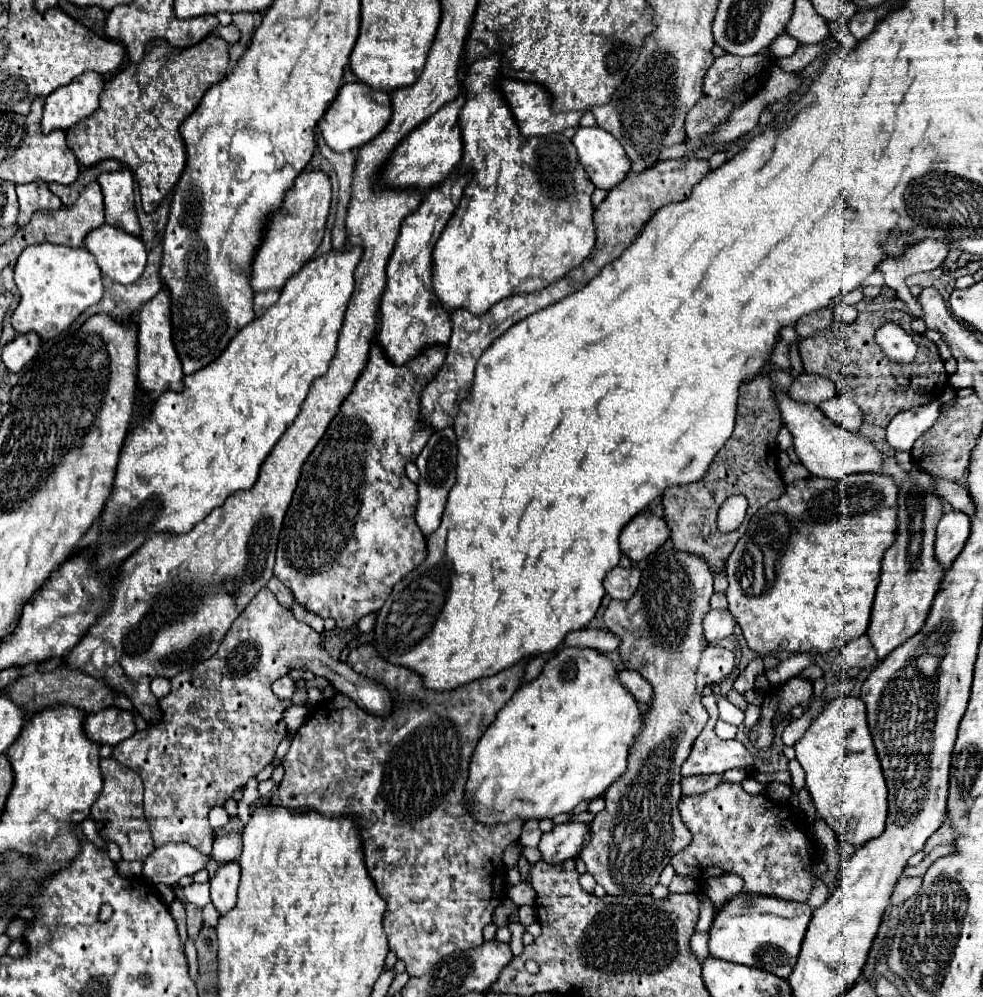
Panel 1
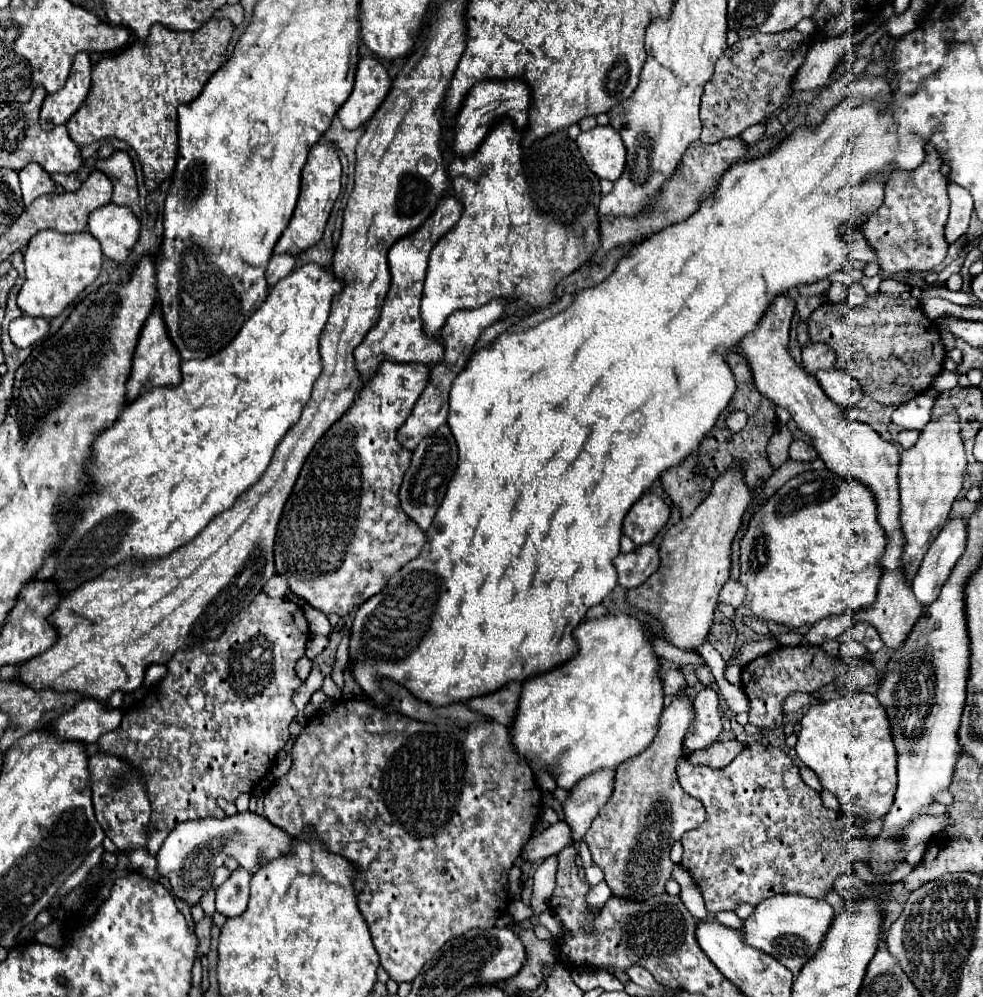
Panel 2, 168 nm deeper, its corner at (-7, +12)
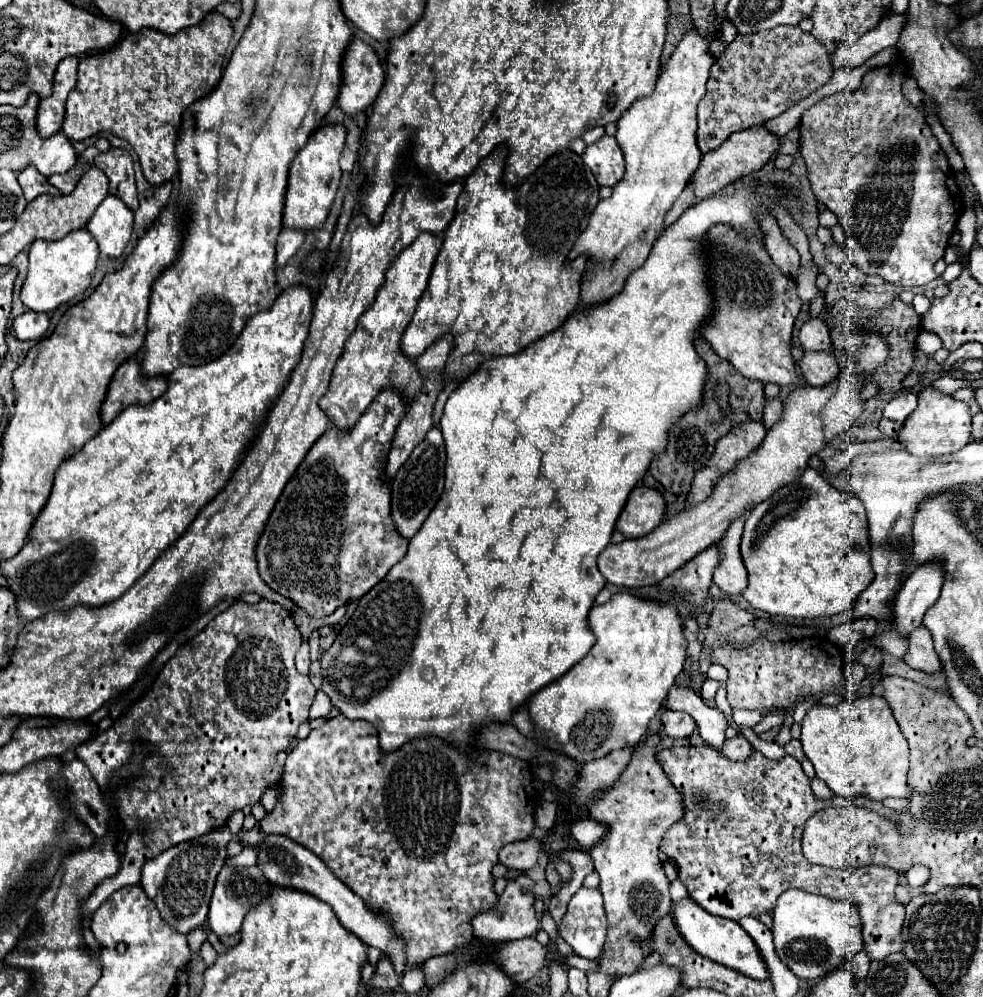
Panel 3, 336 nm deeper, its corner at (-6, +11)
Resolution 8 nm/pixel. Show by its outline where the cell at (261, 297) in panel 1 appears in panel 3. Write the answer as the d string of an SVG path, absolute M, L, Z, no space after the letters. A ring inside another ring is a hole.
M288 228L280 230L278 242L276 242L276 264L278 268L288 262L288 258L302 246L304 232L288 232Z

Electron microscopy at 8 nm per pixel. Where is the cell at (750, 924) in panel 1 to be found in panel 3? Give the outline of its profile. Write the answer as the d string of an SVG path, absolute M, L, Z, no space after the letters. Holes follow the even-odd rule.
M786 890L772 912L774 944L780 960L798 976L806 980L820 980L832 970L844 966L862 950L860 916L856 900L832 900L828 896L814 896L804 890ZM800 944L810 944L802 948ZM816 976L816 978L812 978Z

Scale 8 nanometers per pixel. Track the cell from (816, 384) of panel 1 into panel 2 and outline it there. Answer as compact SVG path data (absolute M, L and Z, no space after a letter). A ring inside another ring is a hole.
M809 343L803 349L803 367L809 375L815 375L817 371L827 371L835 367L835 355L833 349L823 343Z

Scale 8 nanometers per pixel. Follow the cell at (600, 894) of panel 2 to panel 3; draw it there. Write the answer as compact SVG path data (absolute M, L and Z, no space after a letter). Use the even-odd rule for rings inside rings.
M582 886L572 896L560 932L576 954L590 960L600 958L606 940L606 914L600 890Z

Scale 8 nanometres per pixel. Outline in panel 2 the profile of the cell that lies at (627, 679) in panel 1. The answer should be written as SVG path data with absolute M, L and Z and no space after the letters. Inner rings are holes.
M661 667L659 669L659 677L661 677L661 683L663 683L665 695L675 697L681 691L681 687L685 687L685 679L683 679L683 673L679 669Z

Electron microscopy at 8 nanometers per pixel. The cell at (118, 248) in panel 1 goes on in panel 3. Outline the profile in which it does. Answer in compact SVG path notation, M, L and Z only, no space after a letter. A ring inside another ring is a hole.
M110 194L98 206L96 214L92 214L86 228L96 238L102 254L110 258L120 258L130 240L132 222L132 210L122 200Z

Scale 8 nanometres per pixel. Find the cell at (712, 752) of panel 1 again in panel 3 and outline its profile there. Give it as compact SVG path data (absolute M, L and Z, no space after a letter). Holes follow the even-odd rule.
M668 710L660 716L660 730L662 734L670 736L670 738L688 738L692 734L692 730L696 728L696 722L690 714L686 712L674 712L674 710Z

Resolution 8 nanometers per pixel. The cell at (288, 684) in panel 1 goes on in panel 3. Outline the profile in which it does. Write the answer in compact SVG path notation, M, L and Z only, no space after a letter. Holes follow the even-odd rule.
M302 642L298 654L296 654L296 668L300 674L308 674L310 666L310 654L308 654L308 642Z

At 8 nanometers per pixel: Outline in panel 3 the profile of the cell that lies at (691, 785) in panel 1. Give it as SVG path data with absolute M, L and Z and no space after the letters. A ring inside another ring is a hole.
M738 734L738 736L730 738L730 740L726 740L720 752L730 760L742 762L742 760L748 760L752 756L752 744L742 734Z

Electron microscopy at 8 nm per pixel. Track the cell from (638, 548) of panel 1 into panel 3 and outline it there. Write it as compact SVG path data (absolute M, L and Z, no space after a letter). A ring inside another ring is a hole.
M636 486L616 520L616 530L626 538L646 536L664 520L664 508L664 498L658 490Z

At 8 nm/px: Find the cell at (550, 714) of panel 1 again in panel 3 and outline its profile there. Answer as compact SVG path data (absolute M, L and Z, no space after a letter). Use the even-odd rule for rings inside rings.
M618 592L606 604L594 606L588 622L594 636L598 636L598 642L590 650L592 658L580 660L562 678L550 682L528 700L528 712L536 724L536 734L542 732L542 738L546 738L544 742L558 744L566 756L578 762L590 762L610 754L612 750L636 746L640 742L650 720L662 708L676 676L684 668L688 646L682 632L682 620L674 604L642 600L630 592Z

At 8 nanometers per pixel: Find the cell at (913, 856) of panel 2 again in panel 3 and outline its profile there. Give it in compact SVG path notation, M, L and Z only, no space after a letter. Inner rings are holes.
M923 865L912 866L908 872L905 873L909 885L919 887L923 885L930 877L928 868Z

